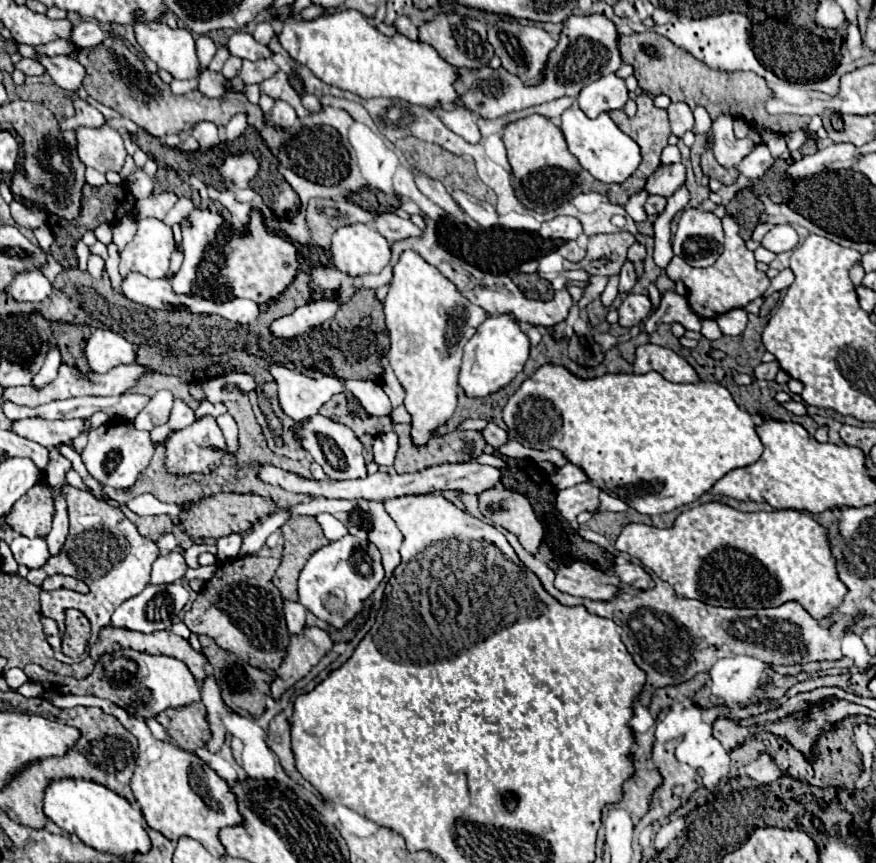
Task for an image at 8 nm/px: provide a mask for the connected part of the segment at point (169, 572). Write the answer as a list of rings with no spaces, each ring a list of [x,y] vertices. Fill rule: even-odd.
[[[169,552],[169,554],[161,554],[155,564],[153,564],[153,572],[151,572],[151,584],[171,584],[183,578],[187,566],[183,564],[183,556],[177,552]]]

